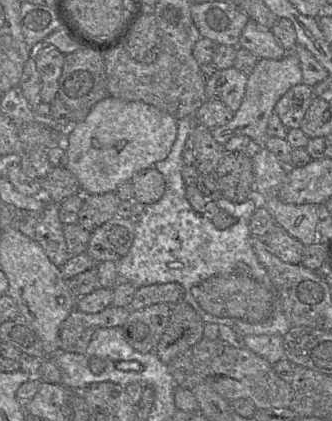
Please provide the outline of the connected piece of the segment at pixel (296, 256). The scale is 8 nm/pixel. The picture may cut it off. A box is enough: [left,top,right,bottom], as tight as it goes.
[262,224,305,264]

